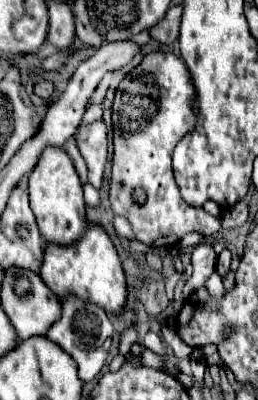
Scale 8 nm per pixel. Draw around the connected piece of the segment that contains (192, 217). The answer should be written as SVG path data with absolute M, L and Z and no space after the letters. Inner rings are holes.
M151 52L143 58L143 62L129 72L123 82L119 84L115 98L113 98L113 176L111 176L111 190L109 202L115 216L123 216L131 222L133 232L139 242L149 246L163 246L167 238L177 238L177 242L189 232L203 232L203 234L217 234L221 230L221 220L207 214L203 208L187 206L179 194L179 186L173 178L171 156L177 142L195 130L195 88L191 86L191 74L187 74L183 60L173 52ZM133 190L145 190L145 202L137 204L133 200Z

